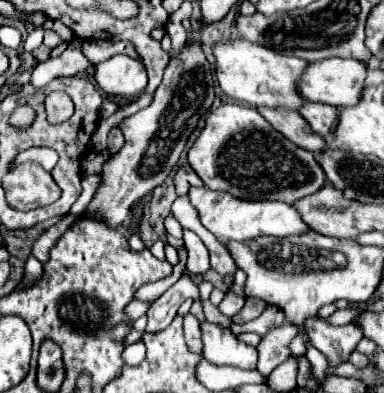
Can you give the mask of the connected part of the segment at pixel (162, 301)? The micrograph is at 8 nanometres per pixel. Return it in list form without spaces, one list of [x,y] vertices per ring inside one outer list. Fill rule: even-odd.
[[[185,273],[175,285],[171,285],[171,287],[151,305],[151,309],[147,311],[149,323],[147,323],[147,329],[145,329],[145,331],[153,333],[153,331],[165,329],[165,327],[173,321],[173,317],[177,315],[177,309],[181,307],[181,303],[183,303],[185,299],[189,299],[189,297],[197,299],[197,295],[199,295],[197,285],[195,285],[195,283],[191,281],[191,277]]]

